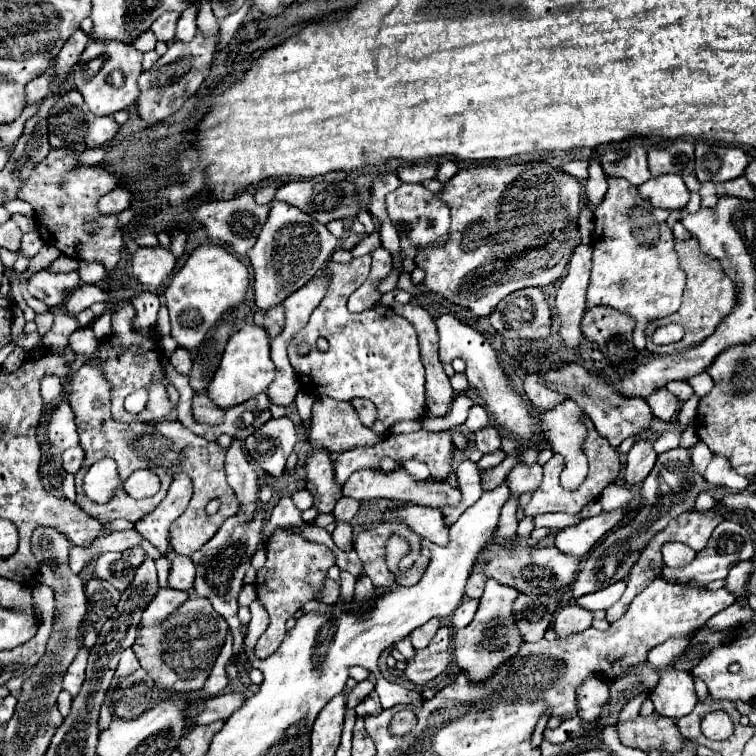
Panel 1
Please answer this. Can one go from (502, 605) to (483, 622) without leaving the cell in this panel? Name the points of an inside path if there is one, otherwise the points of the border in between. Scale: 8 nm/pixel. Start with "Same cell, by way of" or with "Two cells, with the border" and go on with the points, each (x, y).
Same cell, by way of (491, 611)

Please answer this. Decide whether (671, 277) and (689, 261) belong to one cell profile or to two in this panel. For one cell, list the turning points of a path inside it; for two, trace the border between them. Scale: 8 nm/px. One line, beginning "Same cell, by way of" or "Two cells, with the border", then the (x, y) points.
Two cells, with the border (668, 317), (668, 315), (673, 315), (676, 311), (679, 311), (686, 286), (686, 274), (679, 266), (675, 240)

